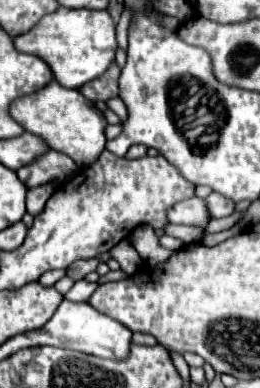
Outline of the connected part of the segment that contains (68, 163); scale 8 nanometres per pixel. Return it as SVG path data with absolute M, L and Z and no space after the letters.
M53 149L45 151L35 161L31 161L29 165L25 165L17 171L19 179L27 187L37 187L37 185L43 185L43 183L53 181L53 179L65 182L73 178L75 173L77 173L75 161L59 151L53 151Z

